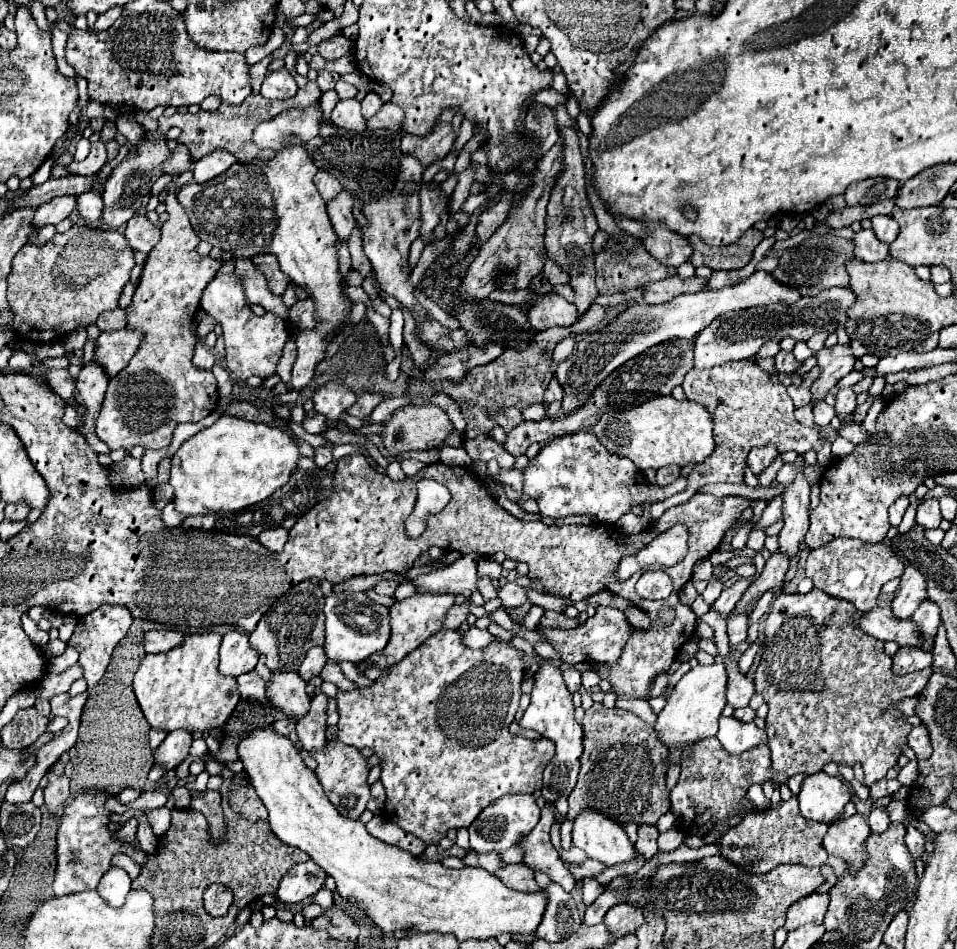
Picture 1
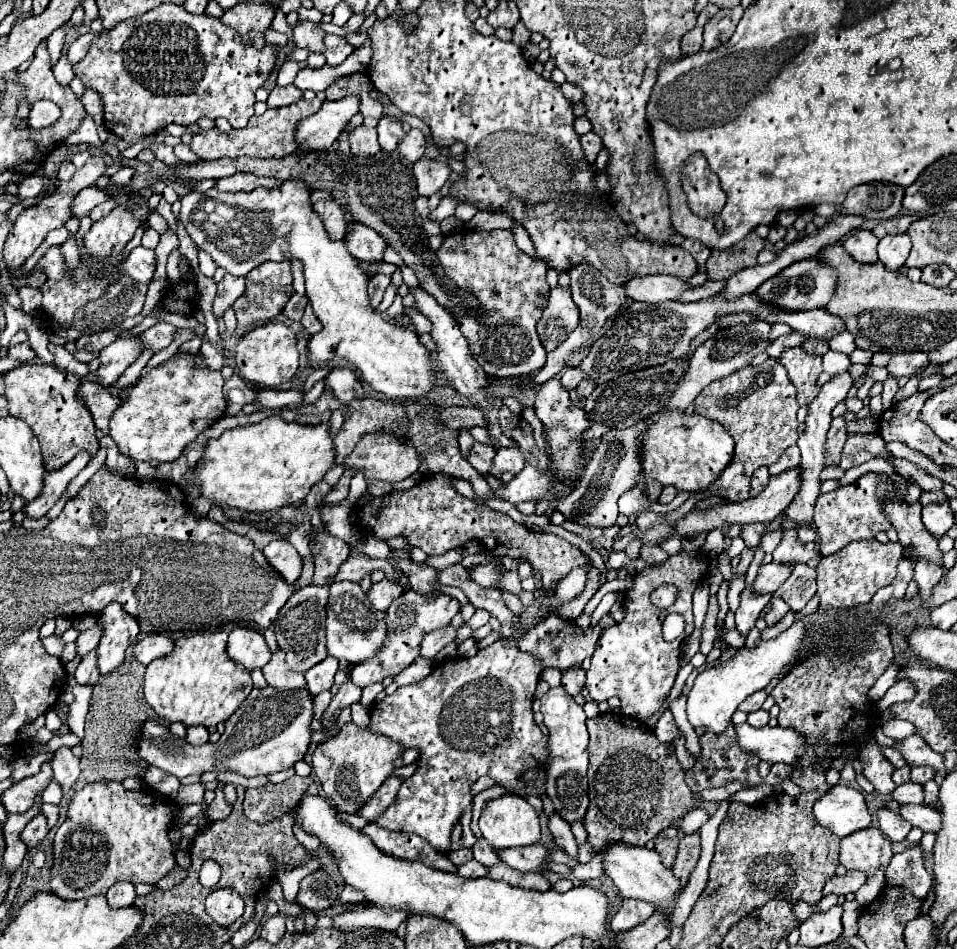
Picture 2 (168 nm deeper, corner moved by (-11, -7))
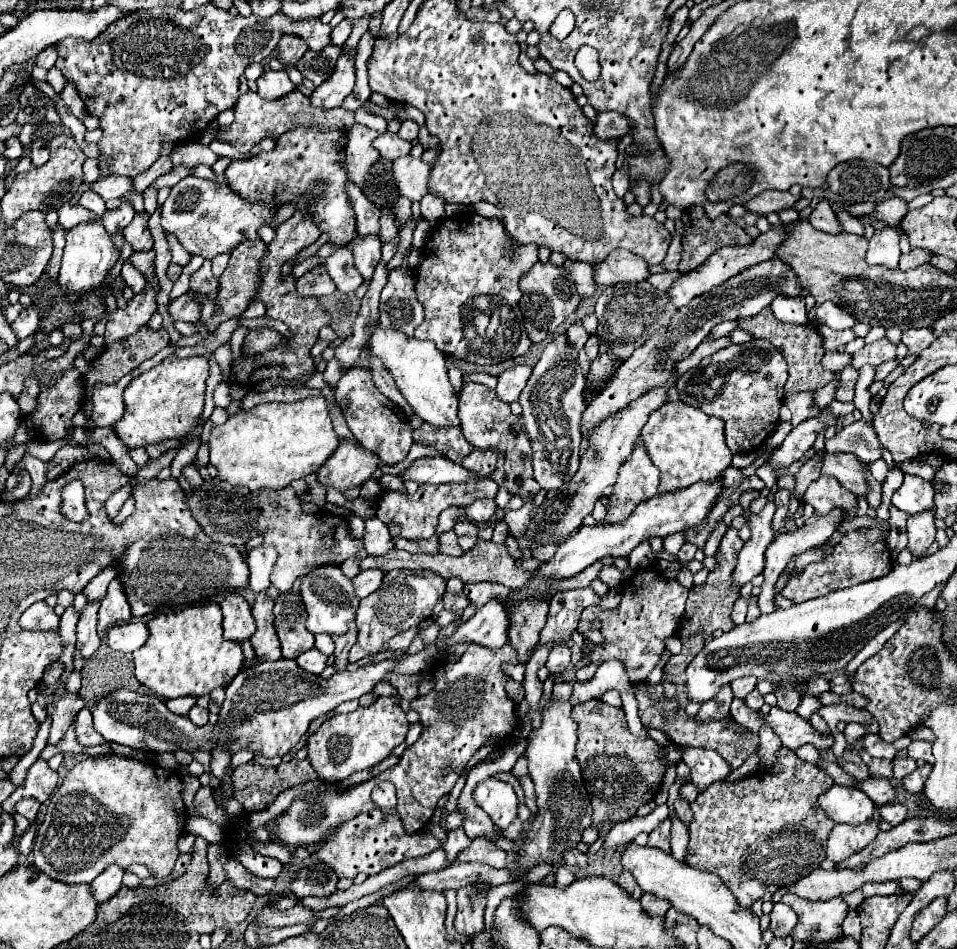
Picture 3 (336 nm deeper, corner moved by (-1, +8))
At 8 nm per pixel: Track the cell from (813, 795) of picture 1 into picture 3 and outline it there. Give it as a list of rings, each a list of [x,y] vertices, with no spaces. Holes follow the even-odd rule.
[[[833,785],[827,793],[819,795],[819,807],[835,823],[859,825],[873,819],[873,801],[859,789]]]

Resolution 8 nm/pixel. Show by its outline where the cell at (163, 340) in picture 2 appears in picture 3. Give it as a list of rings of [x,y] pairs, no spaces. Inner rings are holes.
[[[181,295],[179,299],[171,301],[167,307],[167,313],[173,317],[173,321],[187,321],[197,323],[199,321],[199,309],[201,305],[191,299],[191,295]]]

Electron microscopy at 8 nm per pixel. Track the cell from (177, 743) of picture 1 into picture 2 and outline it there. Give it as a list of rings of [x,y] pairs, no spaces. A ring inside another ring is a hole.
[[[191,726],[187,730],[187,738],[189,738],[189,744],[205,744],[209,740],[209,730],[203,726]]]

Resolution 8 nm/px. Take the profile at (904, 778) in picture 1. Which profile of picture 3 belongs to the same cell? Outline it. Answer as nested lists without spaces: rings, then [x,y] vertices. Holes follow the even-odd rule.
[[[913,741],[909,747],[907,747],[907,753],[911,759],[923,759],[927,763],[933,763],[933,755],[931,755],[931,743],[927,741]]]

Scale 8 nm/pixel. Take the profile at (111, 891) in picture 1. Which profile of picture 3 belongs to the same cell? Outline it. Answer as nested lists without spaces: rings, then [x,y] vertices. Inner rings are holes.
[[[111,865],[111,867],[107,867],[99,877],[93,879],[93,883],[91,883],[91,893],[95,895],[95,899],[97,899],[99,903],[111,899],[111,897],[119,891],[123,873],[125,873],[125,871],[123,871],[119,865]]]

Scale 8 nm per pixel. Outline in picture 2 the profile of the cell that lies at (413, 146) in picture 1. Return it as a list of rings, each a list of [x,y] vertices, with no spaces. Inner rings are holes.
[[[421,158],[413,166],[413,174],[417,178],[419,196],[429,198],[431,194],[439,192],[441,186],[447,182],[451,168],[447,164],[441,164],[441,162],[435,162],[429,158]]]

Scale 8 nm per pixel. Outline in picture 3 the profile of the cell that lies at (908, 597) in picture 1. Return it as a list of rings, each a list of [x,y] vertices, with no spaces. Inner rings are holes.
[[[923,511],[923,513],[911,515],[907,519],[907,533],[909,533],[907,549],[917,559],[925,557],[927,547],[935,541],[935,525],[933,525],[933,521],[935,521],[935,511]]]

